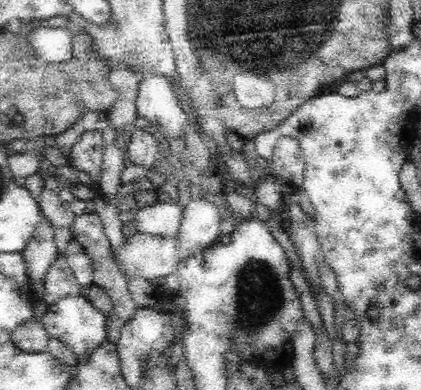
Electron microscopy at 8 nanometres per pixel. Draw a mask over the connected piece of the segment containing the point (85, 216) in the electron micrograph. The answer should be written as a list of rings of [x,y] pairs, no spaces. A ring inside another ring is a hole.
[[[84,212],[78,215],[74,219],[72,226],[69,227],[73,238],[82,244],[89,260],[92,261],[94,285],[102,288],[110,296],[113,309],[117,312],[117,317],[124,322],[130,322],[137,308],[134,306],[134,300],[127,286],[127,277],[120,271],[119,265],[115,260],[115,254],[111,249],[109,238],[106,236],[100,217],[94,212]]]

